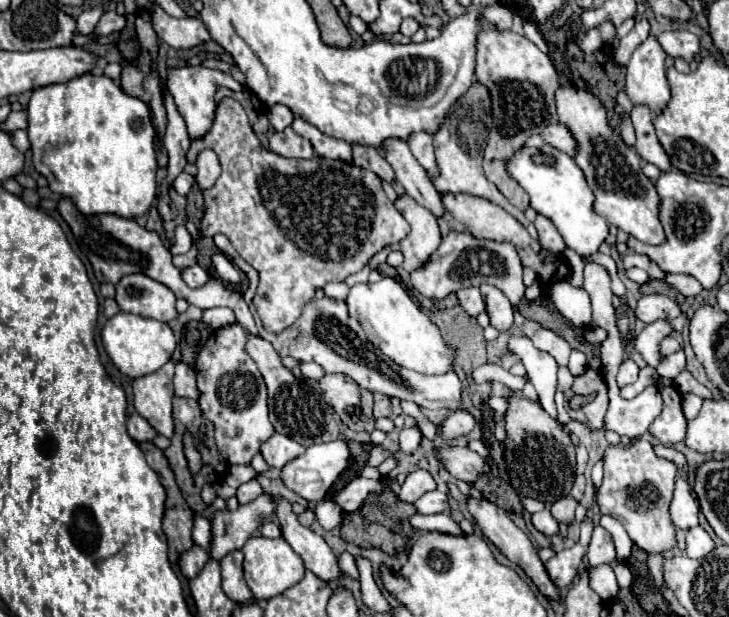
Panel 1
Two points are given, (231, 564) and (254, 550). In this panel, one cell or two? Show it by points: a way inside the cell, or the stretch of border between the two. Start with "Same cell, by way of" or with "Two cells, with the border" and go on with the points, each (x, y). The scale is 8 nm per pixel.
Two cells, with the border (241, 549), (244, 554), (244, 579), (247, 583), (247, 586), (249, 587), (249, 590), (251, 590), (251, 592), (253, 593), (253, 600)

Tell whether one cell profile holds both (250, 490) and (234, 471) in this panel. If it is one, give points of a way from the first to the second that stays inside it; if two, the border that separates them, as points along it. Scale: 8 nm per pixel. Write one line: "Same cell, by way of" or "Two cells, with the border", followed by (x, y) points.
Two cells, with the border (236, 489), (239, 488), (241, 484), (244, 484), (249, 480), (257, 479)

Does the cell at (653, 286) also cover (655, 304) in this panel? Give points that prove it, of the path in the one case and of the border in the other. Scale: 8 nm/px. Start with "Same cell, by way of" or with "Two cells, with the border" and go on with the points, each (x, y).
Two cells, with the border (643, 295), (662, 294), (668, 296), (669, 298), (672, 298), (673, 300), (675, 300), (675, 302), (678, 302), (682, 306)

